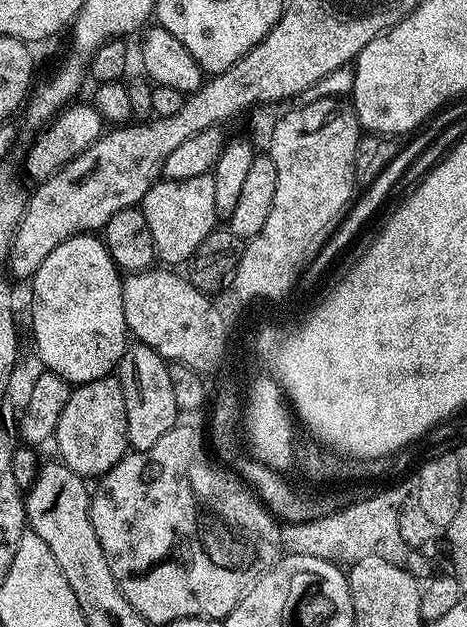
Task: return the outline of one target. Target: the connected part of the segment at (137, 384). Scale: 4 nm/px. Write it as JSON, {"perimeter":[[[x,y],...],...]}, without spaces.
{"perimeter":[[[138,341],[128,342],[119,359],[117,378],[125,397],[127,418],[127,442],[136,451],[153,449],[169,429],[173,429],[181,418],[181,412],[173,393],[173,381],[169,381],[169,363],[162,359],[149,345]]]}

